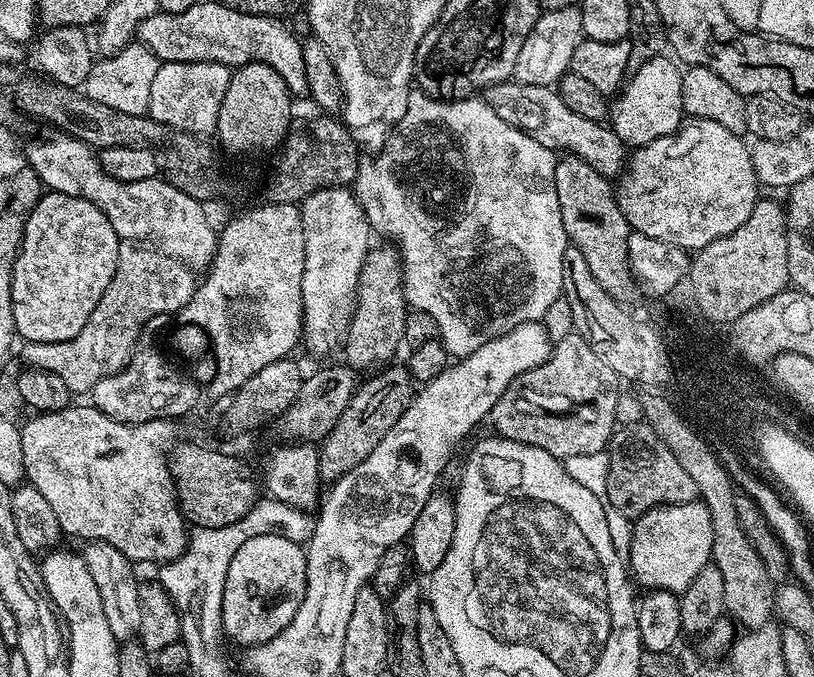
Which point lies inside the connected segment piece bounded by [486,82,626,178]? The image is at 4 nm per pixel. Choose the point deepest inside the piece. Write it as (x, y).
(538, 111)

